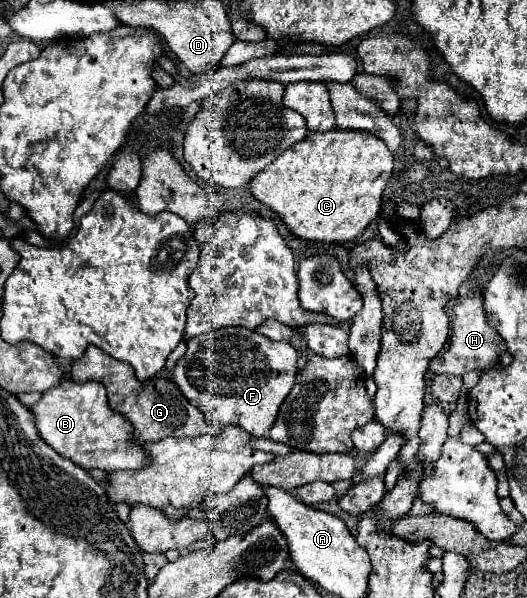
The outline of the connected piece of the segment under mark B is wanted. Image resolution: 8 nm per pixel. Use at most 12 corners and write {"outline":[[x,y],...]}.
{"outline":[[100,382],[32,408],[40,436],[84,470],[148,466]]}

